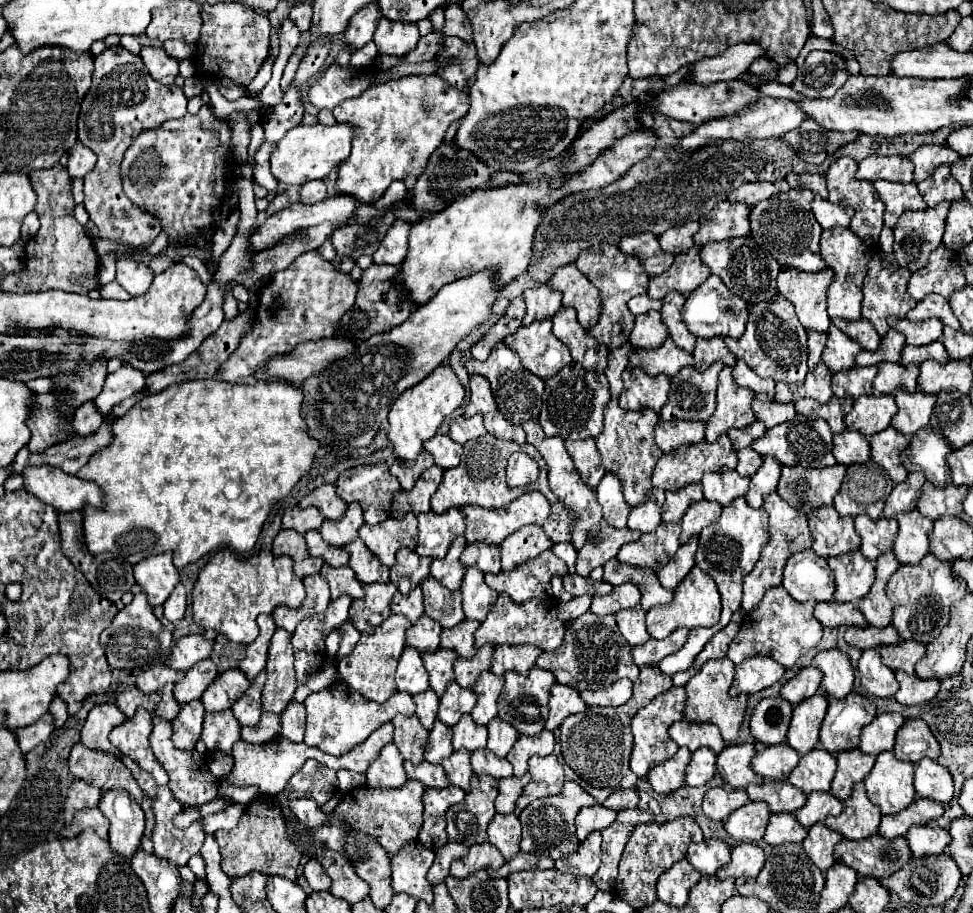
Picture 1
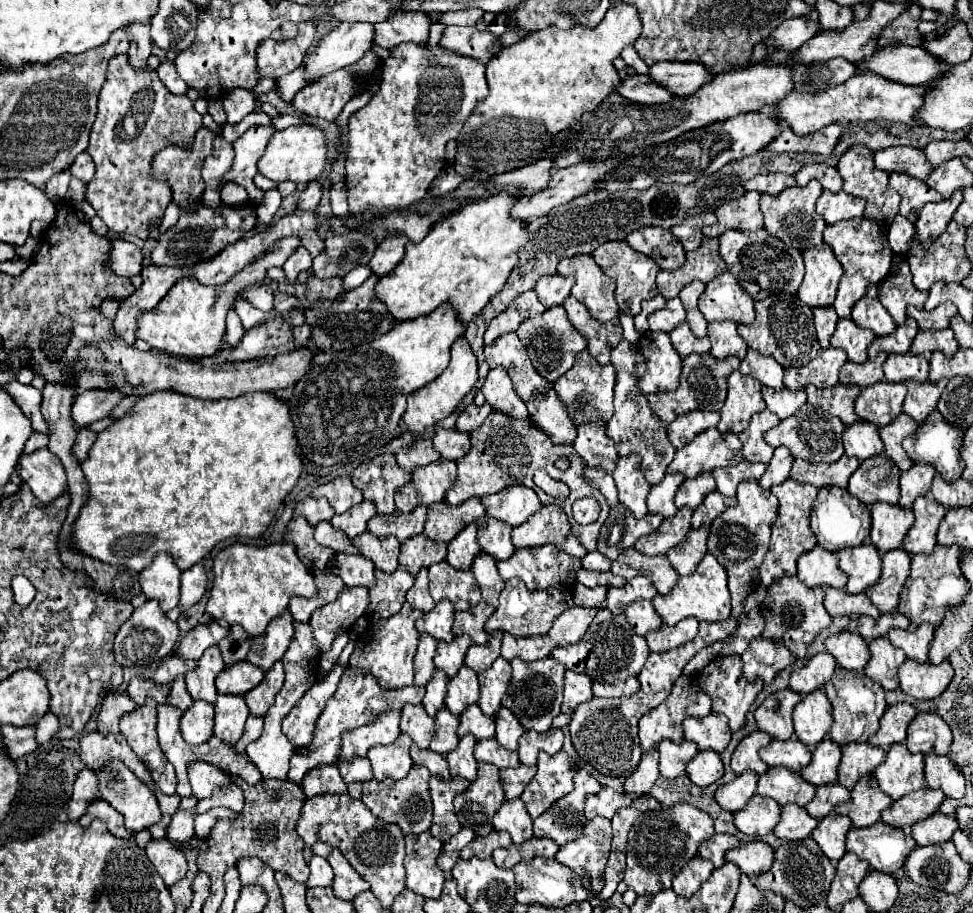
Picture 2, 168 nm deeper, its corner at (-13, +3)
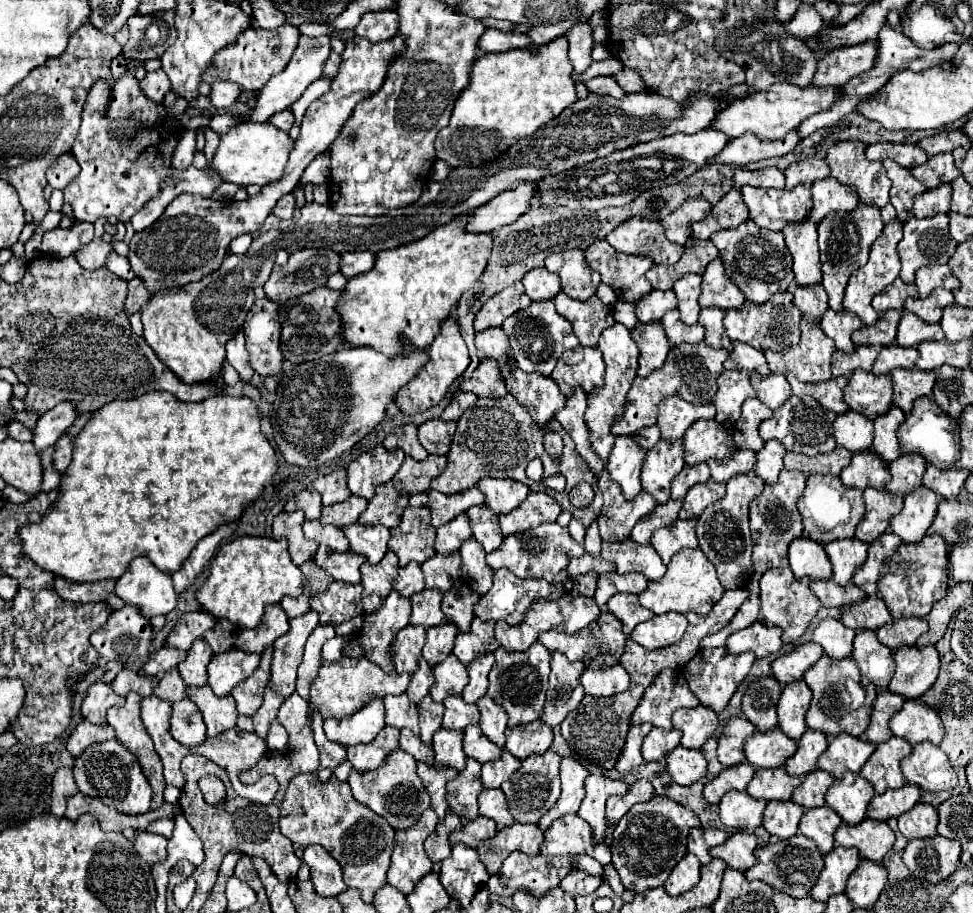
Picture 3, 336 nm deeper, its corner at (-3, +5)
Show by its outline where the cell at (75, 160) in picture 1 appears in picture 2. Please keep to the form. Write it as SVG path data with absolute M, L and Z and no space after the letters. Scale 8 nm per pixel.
M80 153L74 159L74 163L68 167L68 171L72 177L80 179L82 183L90 183L90 179L94 177L94 161L90 159L88 153Z

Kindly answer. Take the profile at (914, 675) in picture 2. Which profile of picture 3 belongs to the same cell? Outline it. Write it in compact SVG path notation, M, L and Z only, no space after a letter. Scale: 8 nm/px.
M900 647L894 651L896 671L890 681L890 691L906 699L922 697L936 681L940 659L936 647Z

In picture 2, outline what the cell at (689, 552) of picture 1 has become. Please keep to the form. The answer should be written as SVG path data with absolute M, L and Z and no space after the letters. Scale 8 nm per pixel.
M708 527L690 529L690 535L678 547L670 547L666 557L670 559L672 567L678 571L678 575L690 575L700 559L706 555L706 539L708 539Z

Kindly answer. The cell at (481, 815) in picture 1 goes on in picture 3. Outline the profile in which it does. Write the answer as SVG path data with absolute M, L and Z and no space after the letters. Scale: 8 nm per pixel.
M466 759L466 769L446 785L446 801L454 815L458 815L464 823L474 821L478 817L478 795L482 791L480 779L480 763L476 759Z

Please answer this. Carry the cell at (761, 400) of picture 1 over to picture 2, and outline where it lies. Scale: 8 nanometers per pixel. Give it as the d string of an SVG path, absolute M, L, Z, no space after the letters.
M762 387L762 395L766 401L766 407L776 413L780 419L786 419L788 415L794 415L804 403L806 403L806 391L774 391L770 387Z

